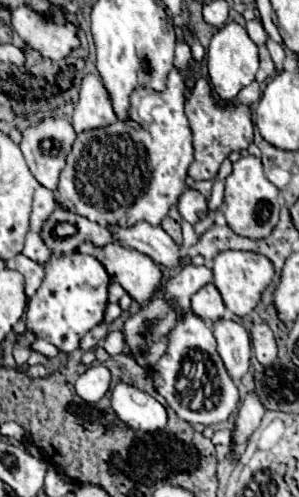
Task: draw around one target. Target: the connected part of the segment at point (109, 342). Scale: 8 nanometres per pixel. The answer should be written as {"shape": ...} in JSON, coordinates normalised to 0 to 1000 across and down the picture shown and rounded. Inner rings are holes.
{"shape":[[[375,664],[375,668],[361,668],[361,676],[341,684],[341,696],[355,700],[355,708],[361,708],[368,716],[415,708],[415,704],[421,704],[415,672],[408,672],[401,664]]]}

